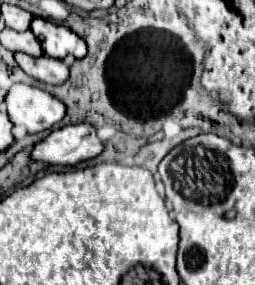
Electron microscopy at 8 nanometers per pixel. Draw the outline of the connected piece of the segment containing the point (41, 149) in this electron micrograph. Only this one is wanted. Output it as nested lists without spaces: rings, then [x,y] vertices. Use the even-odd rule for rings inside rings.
[[[79,123],[55,129],[49,137],[31,149],[31,159],[55,165],[77,165],[103,151],[103,143],[95,135],[95,127]]]

